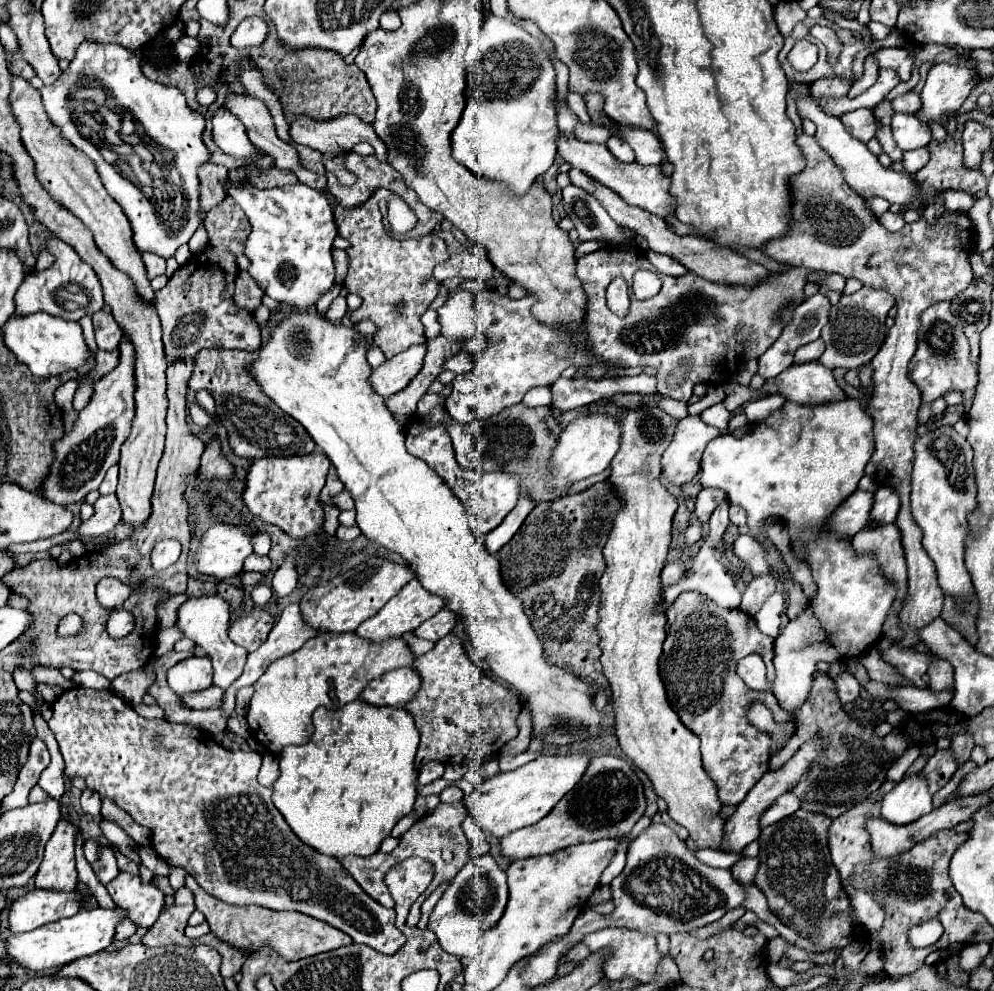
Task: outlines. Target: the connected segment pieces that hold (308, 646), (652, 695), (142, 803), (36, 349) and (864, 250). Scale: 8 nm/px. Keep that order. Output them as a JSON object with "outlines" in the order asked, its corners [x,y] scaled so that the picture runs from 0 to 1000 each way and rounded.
{"outlines":[[[[356,637],[352,639],[322,639],[310,645],[300,657],[278,665],[270,677],[256,689],[256,701],[249,711],[247,728],[254,744],[258,744],[274,760],[282,760],[288,752],[306,752],[316,740],[314,719],[322,713],[336,713],[330,697],[336,687],[342,711],[362,703],[366,693],[400,673],[416,671],[419,661],[404,643],[386,647],[370,647]]],[[[644,411],[644,413],[638,413],[638,415],[630,415],[626,419],[626,445],[624,445],[624,455],[620,457],[620,461],[616,463],[614,471],[616,471],[616,479],[614,479],[614,485],[618,487],[618,491],[624,495],[624,504],[626,504],[626,514],[624,518],[618,522],[618,530],[616,530],[616,538],[614,538],[614,544],[608,552],[608,564],[610,564],[610,576],[604,584],[604,594],[606,594],[606,613],[604,613],[604,629],[602,629],[602,639],[604,639],[604,655],[606,655],[606,663],[604,663],[604,669],[608,673],[608,681],[614,689],[614,697],[616,697],[616,707],[618,707],[618,717],[620,717],[620,744],[622,744],[622,750],[626,754],[626,758],[640,770],[642,776],[646,776],[652,786],[656,788],[658,792],[658,798],[662,804],[666,804],[670,810],[672,810],[672,822],[686,835],[690,835],[694,839],[694,845],[696,849],[700,851],[700,857],[720,857],[724,859],[724,853],[726,853],[726,847],[728,847],[728,826],[724,824],[724,816],[726,816],[726,810],[722,806],[722,796],[720,796],[720,790],[712,784],[712,780],[708,778],[706,774],[706,764],[704,764],[704,746],[692,738],[686,730],[684,730],[684,724],[676,717],[676,713],[672,711],[672,705],[670,705],[670,697],[668,697],[668,691],[664,687],[664,681],[662,681],[662,665],[664,665],[664,659],[666,659],[666,649],[668,649],[668,631],[670,631],[670,621],[666,621],[662,617],[662,608],[664,608],[664,596],[666,596],[666,588],[664,588],[664,576],[668,572],[668,566],[670,566],[670,560],[672,560],[672,552],[674,552],[674,536],[676,536],[676,520],[680,518],[680,504],[672,497],[672,493],[664,487],[664,477],[666,477],[666,471],[664,471],[664,461],[666,457],[670,455],[670,451],[674,449],[674,443],[678,439],[678,433],[682,429],[682,423],[674,421],[672,417],[668,417],[666,413],[662,411]]],[[[66,695],[56,705],[56,709],[52,711],[52,717],[54,717],[54,721],[48,728],[48,732],[50,732],[50,738],[54,740],[54,744],[56,744],[58,752],[60,752],[60,758],[62,758],[64,768],[66,768],[66,784],[68,786],[72,786],[72,784],[85,786],[85,790],[87,790],[87,794],[91,798],[97,798],[103,806],[113,806],[137,830],[151,835],[153,841],[155,841],[155,845],[153,845],[155,859],[163,867],[167,867],[171,873],[183,873],[209,901],[213,901],[219,907],[223,907],[227,911],[233,911],[233,913],[243,913],[243,915],[245,913],[264,913],[264,915],[278,917],[278,919],[302,919],[302,921],[308,921],[312,925],[318,925],[322,929],[328,929],[334,935],[350,941],[358,952],[372,954],[374,958],[378,958],[378,960],[382,960],[386,964],[394,964],[398,958],[402,958],[406,954],[406,943],[398,937],[398,921],[396,917],[388,917],[382,911],[378,911],[374,905],[370,905],[364,899],[364,895],[360,895],[360,891],[354,887],[354,883],[350,883],[350,879],[346,875],[342,875],[342,869],[338,869],[332,863],[320,861],[312,853],[308,853],[302,847],[298,847],[296,839],[290,835],[290,830],[286,828],[286,824],[282,822],[282,818],[272,808],[274,796],[264,794],[260,790],[260,786],[258,786],[260,784],[260,778],[262,778],[262,770],[264,770],[264,764],[260,760],[245,760],[245,758],[225,756],[223,752],[217,752],[217,748],[213,744],[209,744],[205,738],[199,738],[199,736],[195,736],[191,732],[187,732],[187,736],[185,736],[185,732],[181,732],[181,730],[145,726],[125,705],[121,705],[119,701],[115,701],[109,695],[103,695],[103,697],[99,697],[99,695]]],[[[48,316],[10,318],[10,322],[2,328],[2,342],[8,348],[8,352],[16,358],[16,362],[26,366],[32,378],[36,380],[52,380],[70,372],[78,372],[93,358],[82,340],[80,326],[68,326]]],[[[805,136],[801,146],[811,160],[811,169],[795,183],[797,213],[793,233],[791,237],[769,245],[765,253],[783,265],[829,275],[845,275],[847,280],[865,282],[875,290],[889,290],[901,302],[901,326],[893,334],[893,340],[881,360],[875,364],[879,372],[875,419],[879,423],[881,455],[877,459],[877,467],[883,471],[881,485],[883,489],[899,491],[907,506],[901,530],[907,536],[907,552],[913,566],[913,598],[905,617],[907,645],[903,651],[913,655],[926,649],[924,637],[946,621],[950,606],[950,598],[942,588],[942,574],[938,572],[938,564],[930,560],[930,552],[926,552],[926,534],[922,534],[913,516],[920,445],[924,443],[924,413],[928,409],[926,395],[913,380],[913,366],[922,356],[926,318],[944,304],[958,304],[980,284],[974,265],[974,253],[968,251],[978,247],[982,235],[976,221],[964,215],[950,215],[938,229],[926,221],[922,225],[911,225],[903,235],[891,233],[883,219],[873,211],[871,203],[851,187],[847,171],[841,169],[837,158],[823,146],[819,138]]]]}

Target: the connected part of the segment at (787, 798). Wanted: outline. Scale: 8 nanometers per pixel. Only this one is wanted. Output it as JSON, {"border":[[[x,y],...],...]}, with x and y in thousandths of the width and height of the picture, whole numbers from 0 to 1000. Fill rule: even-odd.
{"border":[[[789,800],[785,806],[781,806],[781,810],[767,822],[765,832],[773,835],[779,832],[783,828],[787,828],[789,824],[795,824],[797,820],[801,820],[805,816],[805,806],[797,800]]]}

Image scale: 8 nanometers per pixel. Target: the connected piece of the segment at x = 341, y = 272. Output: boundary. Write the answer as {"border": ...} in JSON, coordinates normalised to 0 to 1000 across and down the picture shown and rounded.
{"border":[[[336,251],[336,261],[338,261],[338,286],[344,288],[350,275],[350,257],[346,251]]]}

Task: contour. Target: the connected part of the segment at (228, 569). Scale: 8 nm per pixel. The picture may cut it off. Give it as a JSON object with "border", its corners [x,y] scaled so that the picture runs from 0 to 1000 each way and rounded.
{"border":[[[213,530],[201,546],[197,560],[199,578],[223,586],[241,580],[247,562],[254,558],[256,542],[258,536],[249,530]]]}

